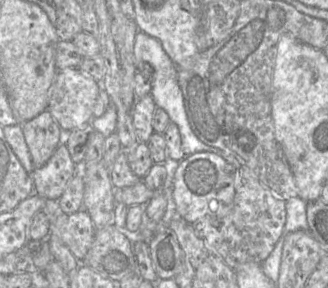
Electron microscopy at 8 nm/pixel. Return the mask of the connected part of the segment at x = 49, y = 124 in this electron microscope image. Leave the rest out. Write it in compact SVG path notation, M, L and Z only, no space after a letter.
M47 110L22 123L22 131L34 168L42 167L63 142L63 130Z

